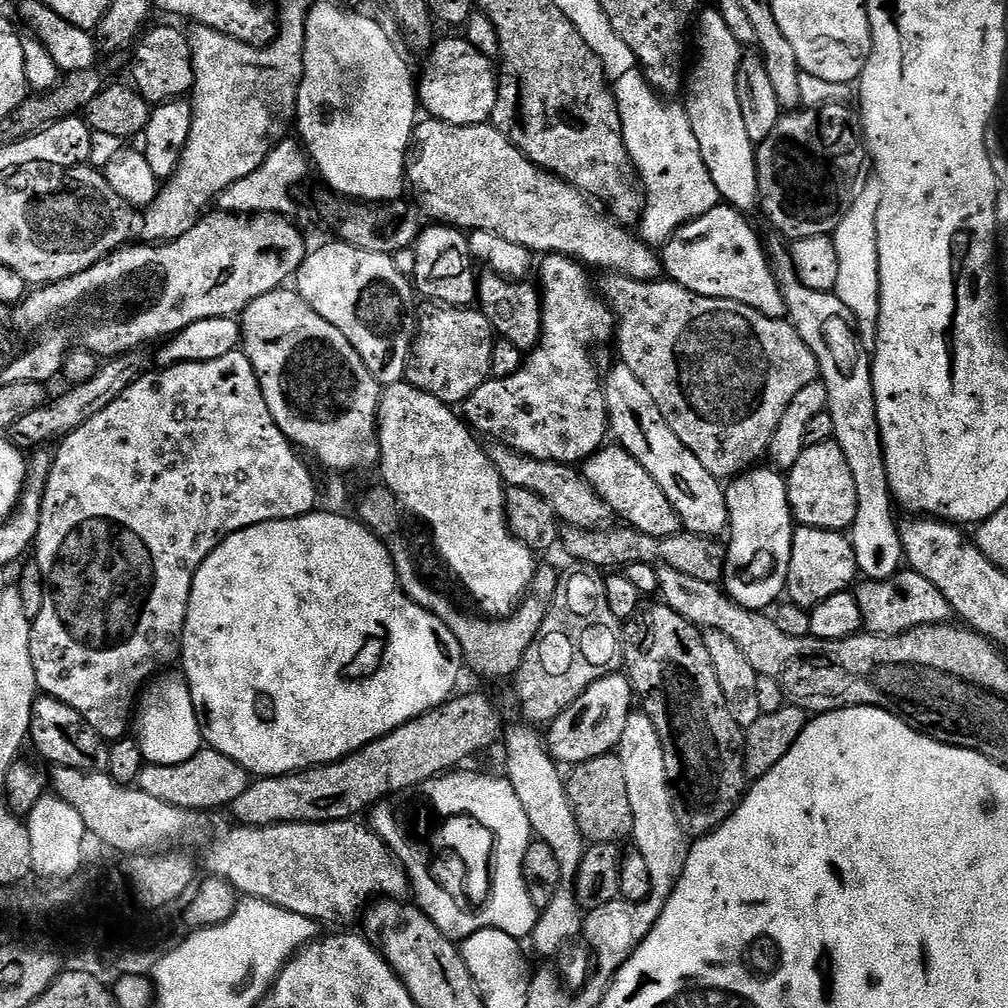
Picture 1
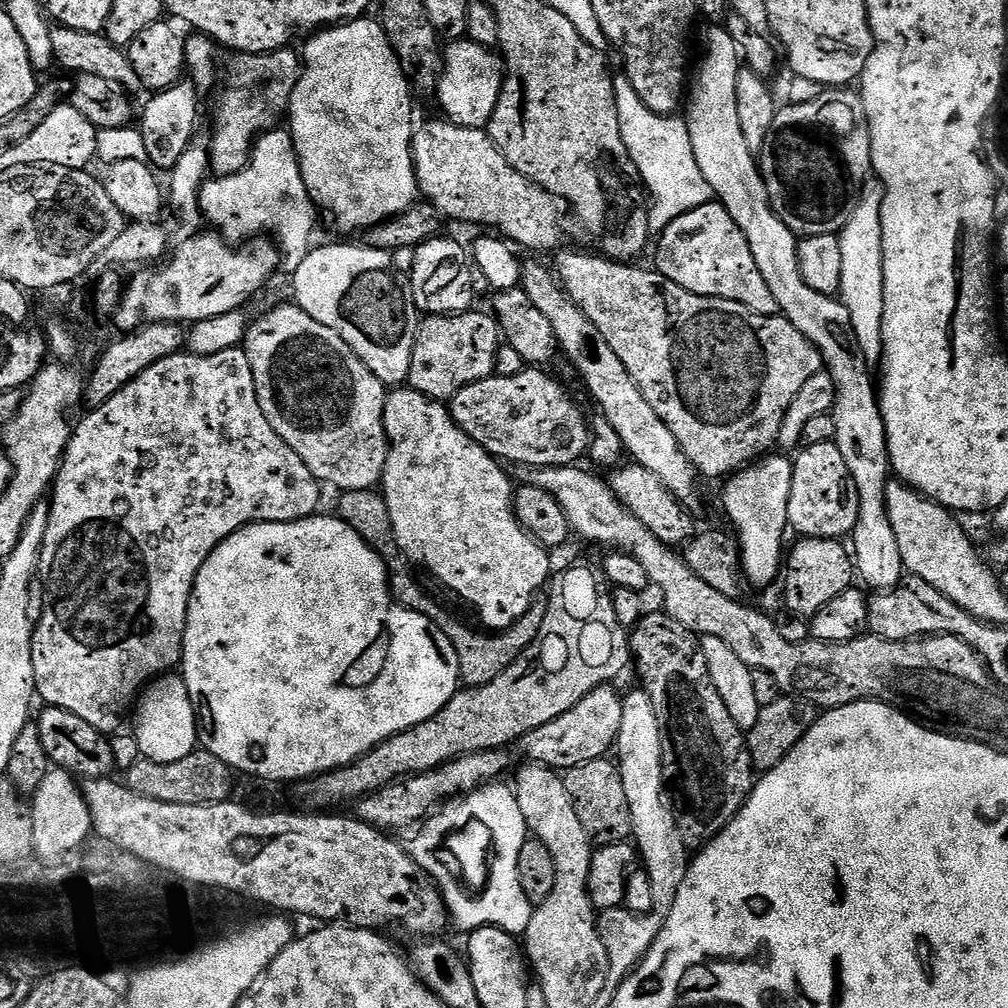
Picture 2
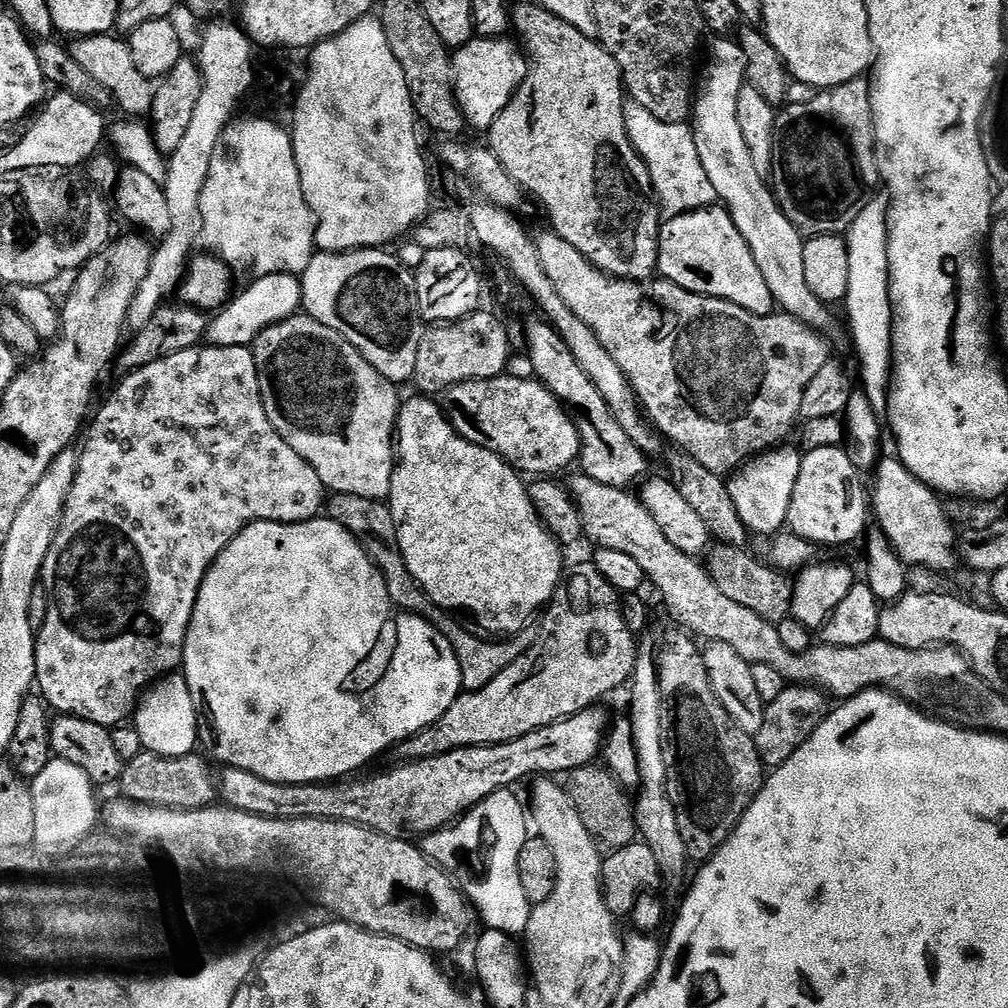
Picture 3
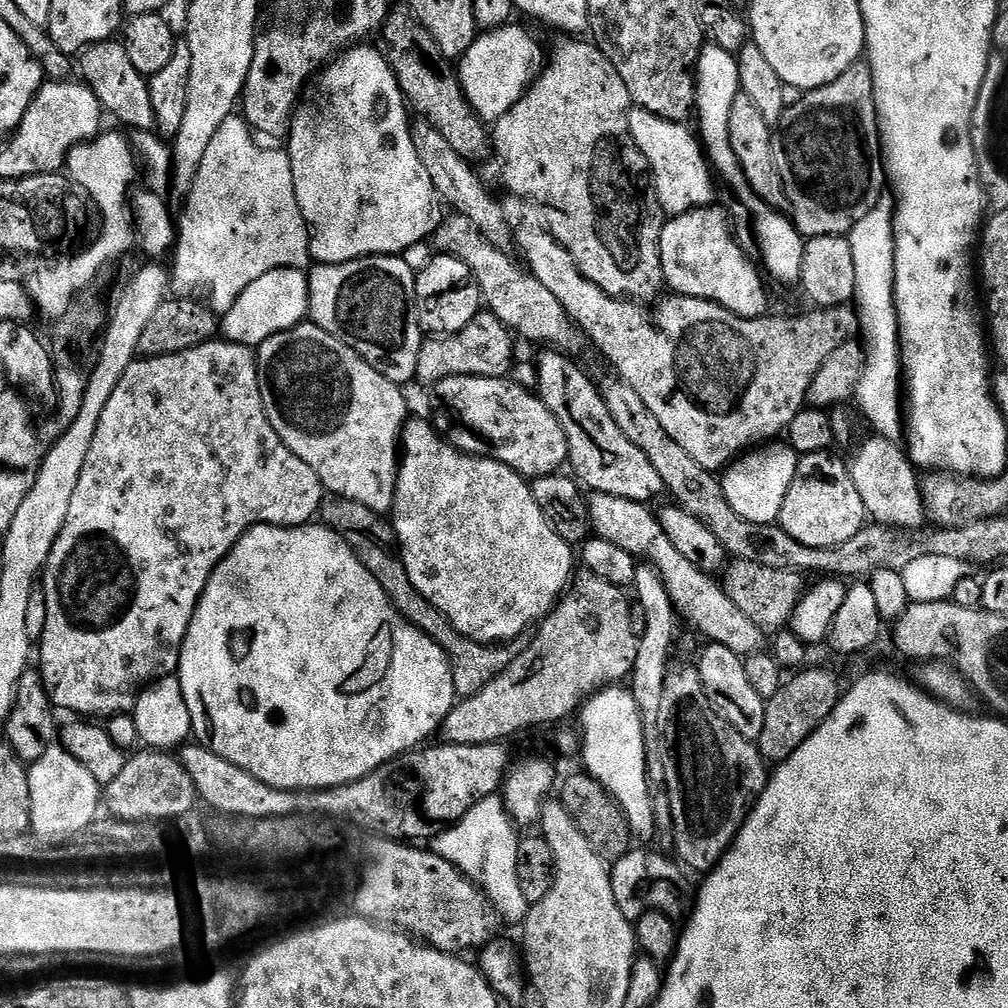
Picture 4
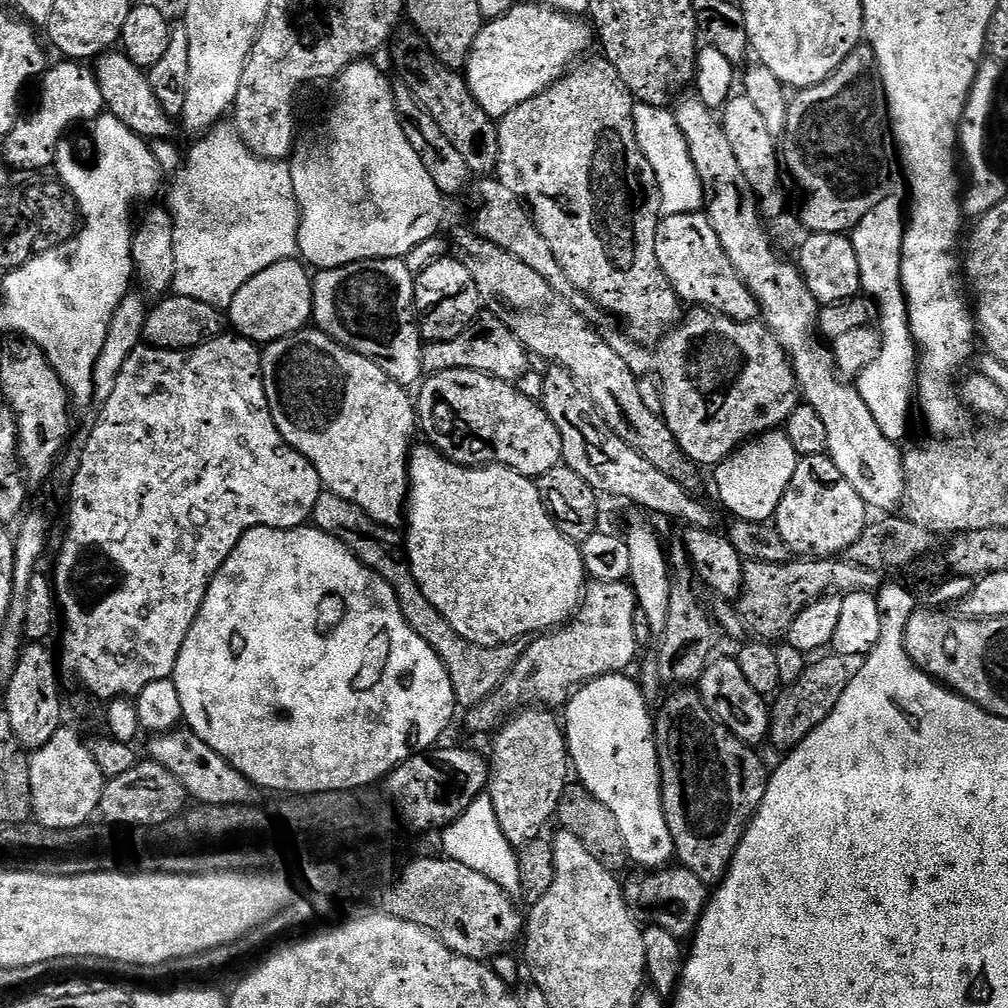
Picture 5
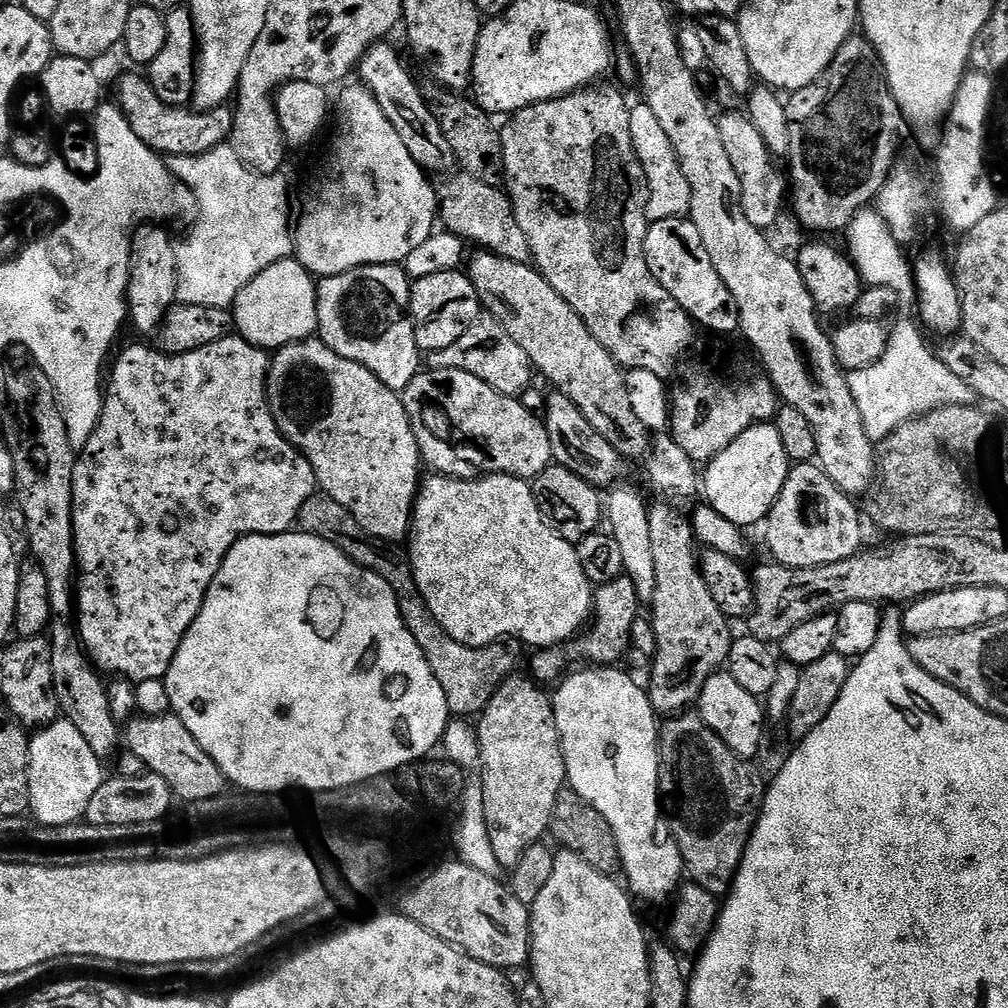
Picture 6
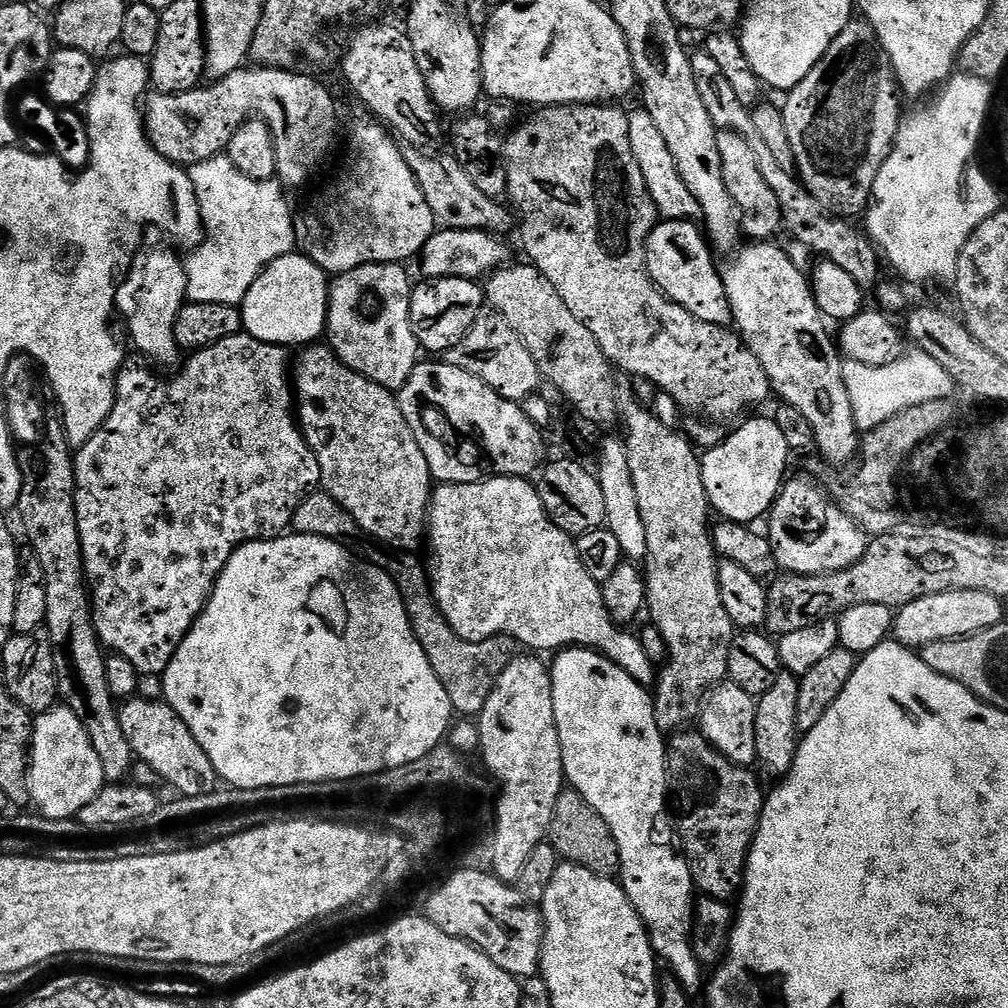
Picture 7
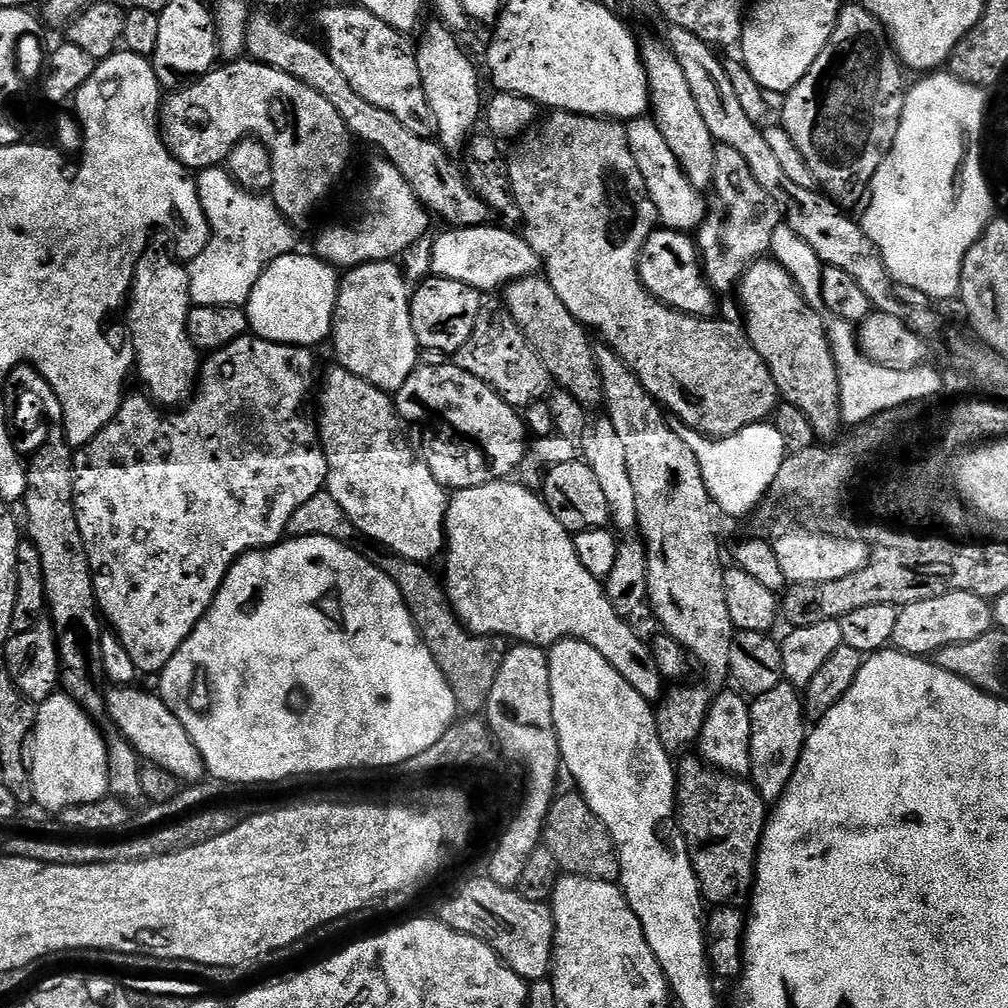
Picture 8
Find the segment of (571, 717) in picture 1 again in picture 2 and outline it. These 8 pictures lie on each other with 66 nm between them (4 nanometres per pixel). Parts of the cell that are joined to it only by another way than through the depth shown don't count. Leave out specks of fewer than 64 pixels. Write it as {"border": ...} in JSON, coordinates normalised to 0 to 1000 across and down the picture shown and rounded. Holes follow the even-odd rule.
{"border":[[[600,681],[591,683],[573,700],[562,704],[558,712],[550,712],[550,716],[542,716],[542,720],[534,720],[534,724],[526,724],[526,728],[514,735],[514,743],[529,758],[540,758],[543,762],[563,764],[569,760],[577,760],[577,756],[589,756],[600,753],[610,743],[613,724],[617,724],[617,700],[619,699],[616,688],[610,687],[610,682]]]}

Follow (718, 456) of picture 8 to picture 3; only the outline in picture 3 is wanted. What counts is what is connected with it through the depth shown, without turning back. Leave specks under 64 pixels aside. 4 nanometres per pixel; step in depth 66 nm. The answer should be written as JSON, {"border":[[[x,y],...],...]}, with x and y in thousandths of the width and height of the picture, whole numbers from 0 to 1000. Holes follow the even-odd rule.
{"border":[[[771,442],[753,452],[746,453],[737,462],[725,469],[721,477],[724,498],[743,529],[751,533],[765,532],[779,523],[784,504],[784,494],[788,490],[788,478],[792,476],[792,466],[796,455],[789,443]]]}

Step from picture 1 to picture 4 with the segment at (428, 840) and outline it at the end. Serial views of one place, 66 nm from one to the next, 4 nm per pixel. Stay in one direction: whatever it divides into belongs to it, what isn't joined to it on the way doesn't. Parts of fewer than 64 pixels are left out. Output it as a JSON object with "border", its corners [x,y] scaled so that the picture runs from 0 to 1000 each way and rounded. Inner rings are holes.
{"border":[[[495,789],[483,790],[474,800],[470,800],[458,813],[441,820],[440,825],[430,837],[428,844],[433,845],[442,855],[451,859],[462,872],[475,879],[484,889],[497,914],[519,914],[524,908],[526,898],[514,883],[514,821],[500,802]]]}

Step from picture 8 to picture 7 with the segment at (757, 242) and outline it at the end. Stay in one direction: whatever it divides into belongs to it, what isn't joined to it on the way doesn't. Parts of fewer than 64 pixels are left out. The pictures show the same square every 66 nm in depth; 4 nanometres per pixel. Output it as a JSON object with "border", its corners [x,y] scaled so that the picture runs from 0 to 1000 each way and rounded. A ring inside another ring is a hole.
{"border":[[[711,130],[712,154],[716,156],[716,177],[720,177],[720,188],[728,196],[734,206],[734,224],[737,233],[746,240],[762,240],[771,229],[775,229],[774,201],[764,188],[760,177],[756,177],[756,169],[752,169],[752,161],[748,157],[748,149],[740,141],[740,137],[731,131]]]}

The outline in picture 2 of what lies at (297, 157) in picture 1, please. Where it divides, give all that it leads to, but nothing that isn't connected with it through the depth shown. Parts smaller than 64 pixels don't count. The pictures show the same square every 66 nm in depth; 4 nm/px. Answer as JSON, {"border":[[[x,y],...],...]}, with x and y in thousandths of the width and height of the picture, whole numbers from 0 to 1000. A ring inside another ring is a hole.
{"border":[[[275,125],[262,132],[250,144],[250,155],[246,164],[227,175],[214,175],[203,179],[198,188],[198,208],[203,219],[211,222],[213,229],[227,240],[245,240],[265,232],[276,243],[280,255],[280,266],[289,272],[300,264],[311,245],[310,229],[313,226],[315,207],[306,194],[304,181],[300,181],[300,169],[294,156],[290,132],[285,126]]]}

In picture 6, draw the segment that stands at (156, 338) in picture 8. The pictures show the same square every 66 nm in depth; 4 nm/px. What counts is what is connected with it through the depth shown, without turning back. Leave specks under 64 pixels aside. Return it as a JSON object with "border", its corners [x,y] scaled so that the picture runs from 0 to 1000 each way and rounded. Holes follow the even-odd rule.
{"border":[[[147,220],[136,225],[131,231],[131,262],[127,265],[127,289],[125,291],[125,310],[132,321],[139,329],[154,330],[163,313],[176,301],[175,285],[177,284],[177,268],[175,267],[175,242],[167,235],[163,226],[155,226],[154,221]]]}

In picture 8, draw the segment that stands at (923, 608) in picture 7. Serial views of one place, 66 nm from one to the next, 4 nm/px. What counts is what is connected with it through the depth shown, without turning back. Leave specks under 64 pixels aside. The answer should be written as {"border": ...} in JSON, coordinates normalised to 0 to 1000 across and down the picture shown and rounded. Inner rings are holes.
{"border":[[[943,587],[892,604],[884,642],[901,651],[921,653],[938,641],[966,637],[966,633],[974,633],[974,629],[985,626],[985,623],[986,603],[981,596],[975,595],[970,589]]]}

